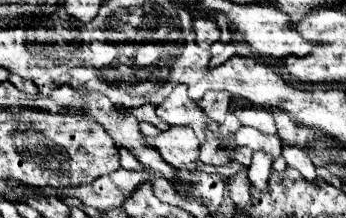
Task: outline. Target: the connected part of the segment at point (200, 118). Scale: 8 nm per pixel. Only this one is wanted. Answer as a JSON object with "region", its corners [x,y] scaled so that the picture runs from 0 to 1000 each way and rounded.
{"region":[[[538,390],[503,399],[503,417],[451,482],[451,528],[486,573],[543,573],[561,592],[566,628],[590,647],[601,610],[636,628],[636,573],[595,537],[595,518],[543,445]]]}

